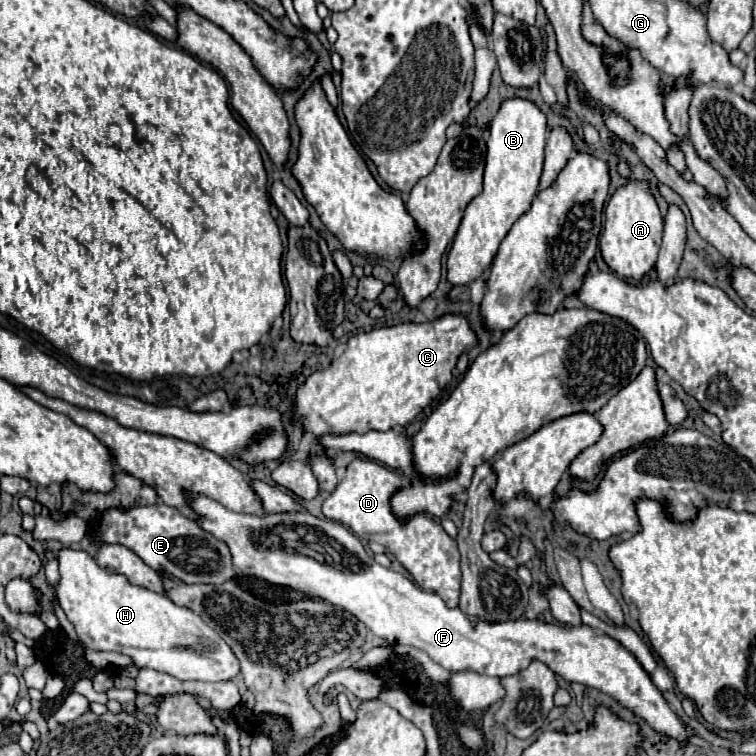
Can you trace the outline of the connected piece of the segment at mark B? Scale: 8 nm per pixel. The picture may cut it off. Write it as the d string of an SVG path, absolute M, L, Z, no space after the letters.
M507 98L501 102L489 126L483 192L469 202L455 242L449 250L447 278L453 286L469 284L479 278L493 262L499 244L509 228L531 208L531 202L539 192L545 140L547 118L531 100Z

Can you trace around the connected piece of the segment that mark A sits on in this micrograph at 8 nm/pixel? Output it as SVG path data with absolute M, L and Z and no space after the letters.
M629 180L627 184L619 186L607 202L605 224L599 240L599 248L607 266L623 278L641 280L657 262L661 234L663 234L663 216L659 212L655 196L649 190L649 182Z

